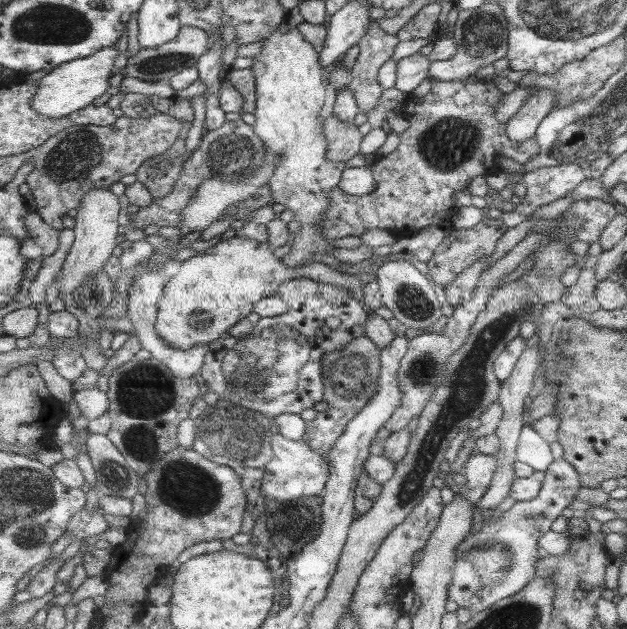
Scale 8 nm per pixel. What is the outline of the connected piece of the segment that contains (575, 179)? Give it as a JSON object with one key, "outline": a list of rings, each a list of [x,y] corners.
{"outline":[[[564,164],[527,172],[523,177],[528,187],[526,196],[513,211],[501,215],[508,228],[518,226],[531,218],[539,207],[567,197],[587,180],[589,175],[581,170],[579,164]]]}

